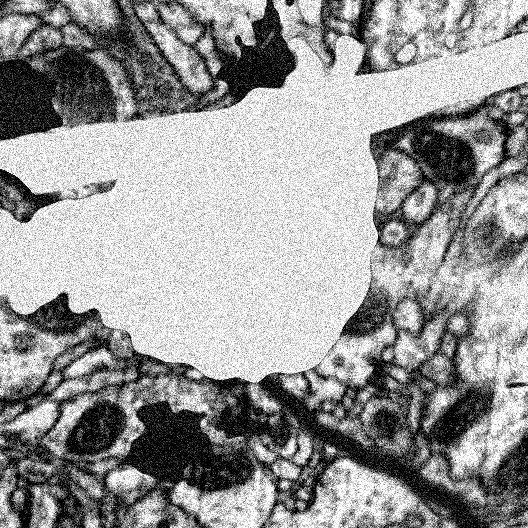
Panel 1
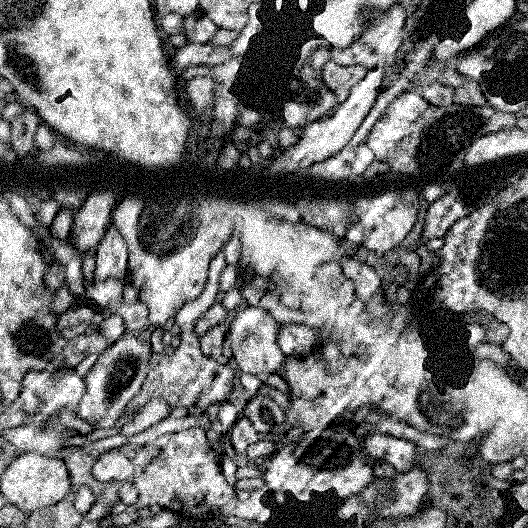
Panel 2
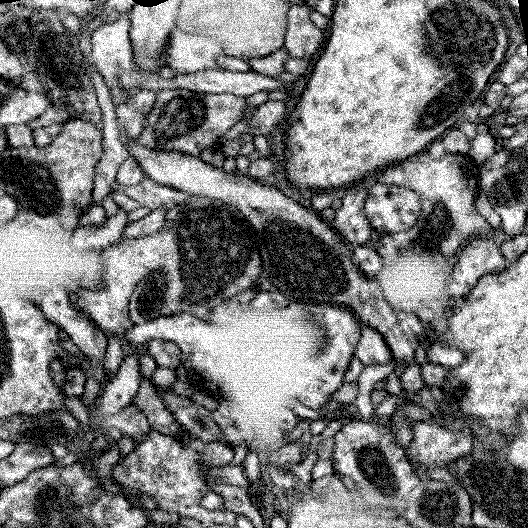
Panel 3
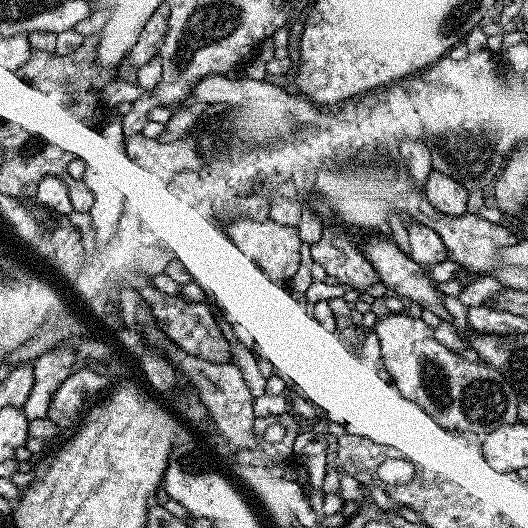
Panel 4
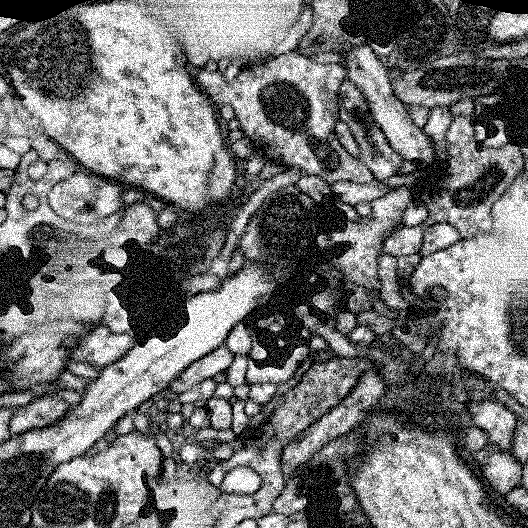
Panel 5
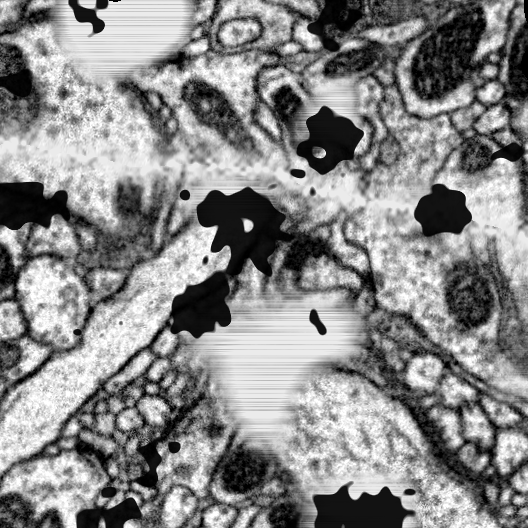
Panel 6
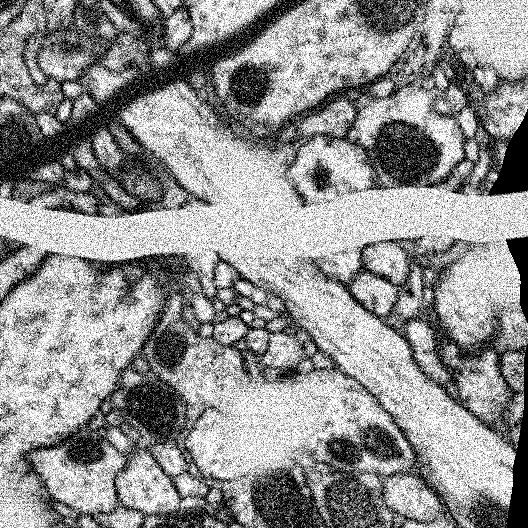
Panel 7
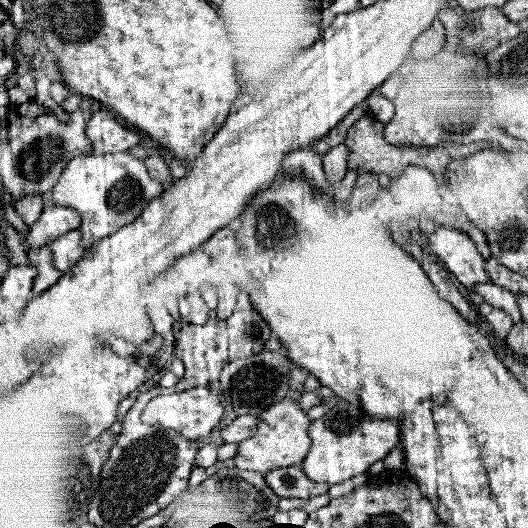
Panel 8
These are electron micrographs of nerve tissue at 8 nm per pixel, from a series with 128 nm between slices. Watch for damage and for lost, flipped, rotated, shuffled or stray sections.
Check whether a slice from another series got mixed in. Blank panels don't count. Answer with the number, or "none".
none

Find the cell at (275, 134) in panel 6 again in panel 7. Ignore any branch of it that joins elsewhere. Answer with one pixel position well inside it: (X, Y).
(178, 28)

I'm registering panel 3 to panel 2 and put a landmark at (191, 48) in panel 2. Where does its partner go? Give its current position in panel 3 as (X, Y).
(291, 80)

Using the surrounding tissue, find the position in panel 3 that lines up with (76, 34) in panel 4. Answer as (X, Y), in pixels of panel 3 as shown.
(53, 127)

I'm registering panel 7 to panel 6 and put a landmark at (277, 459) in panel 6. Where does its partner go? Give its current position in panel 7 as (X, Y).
(104, 388)

